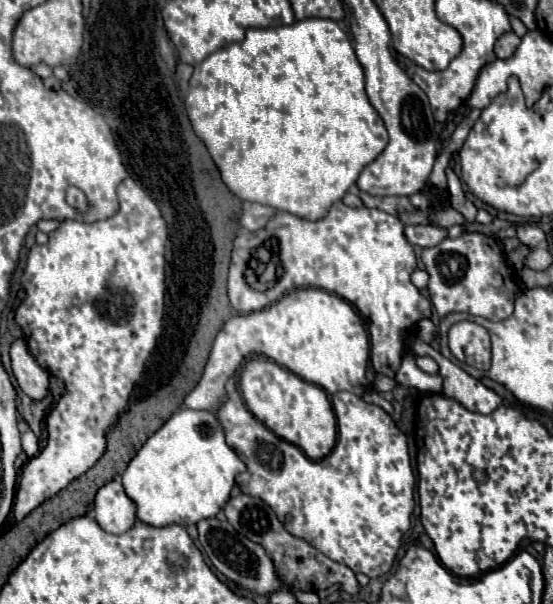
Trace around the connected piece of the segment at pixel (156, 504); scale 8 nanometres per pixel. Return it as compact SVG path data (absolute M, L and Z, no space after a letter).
M179 408L131 458L127 470L121 476L125 494L135 502L135 518L143 524L163 528L169 524L197 524L203 518L213 518L229 500L235 476L245 470L241 458L227 446L219 420L211 410Z

